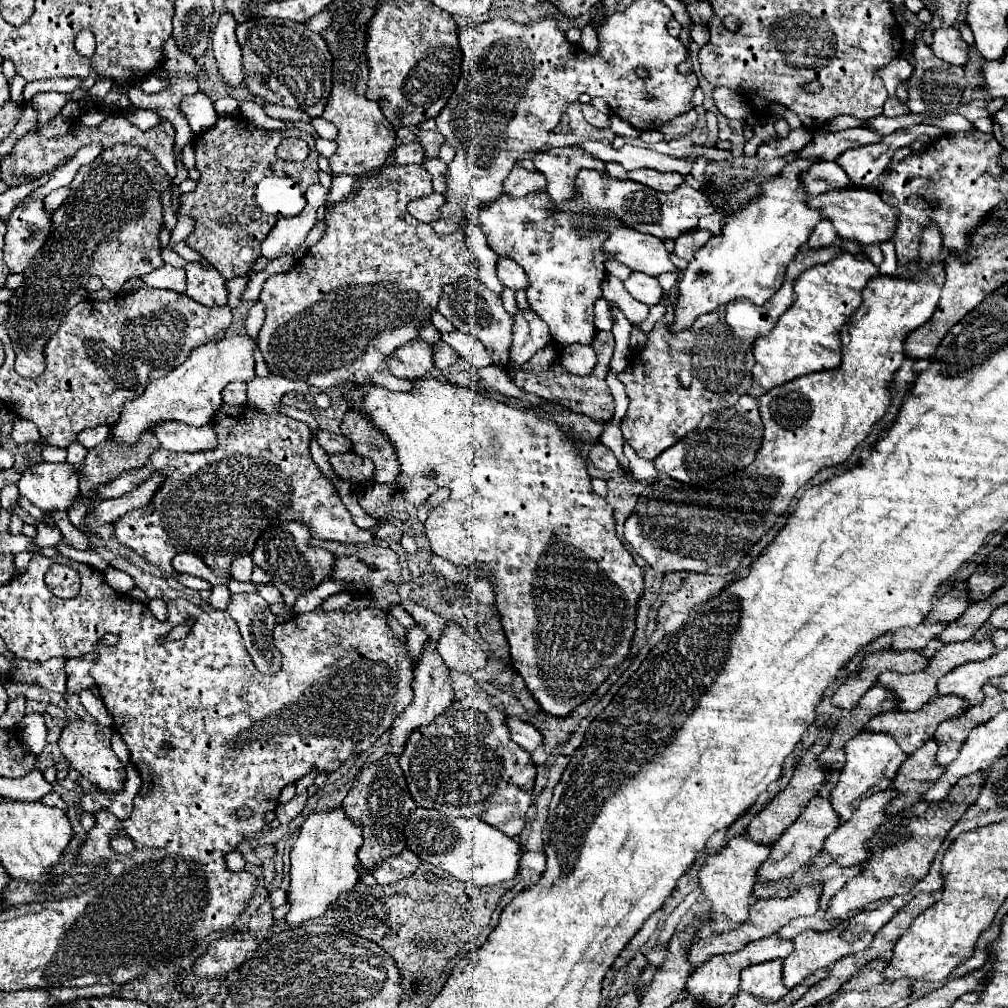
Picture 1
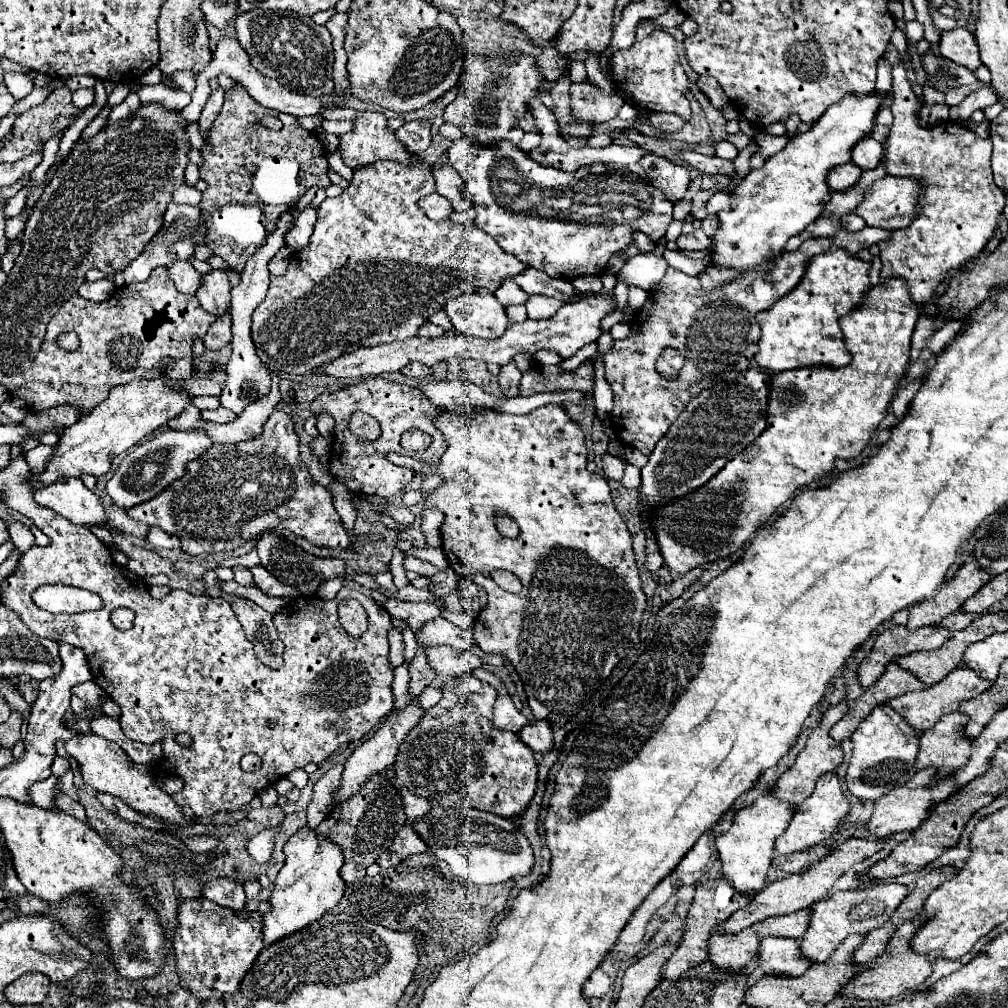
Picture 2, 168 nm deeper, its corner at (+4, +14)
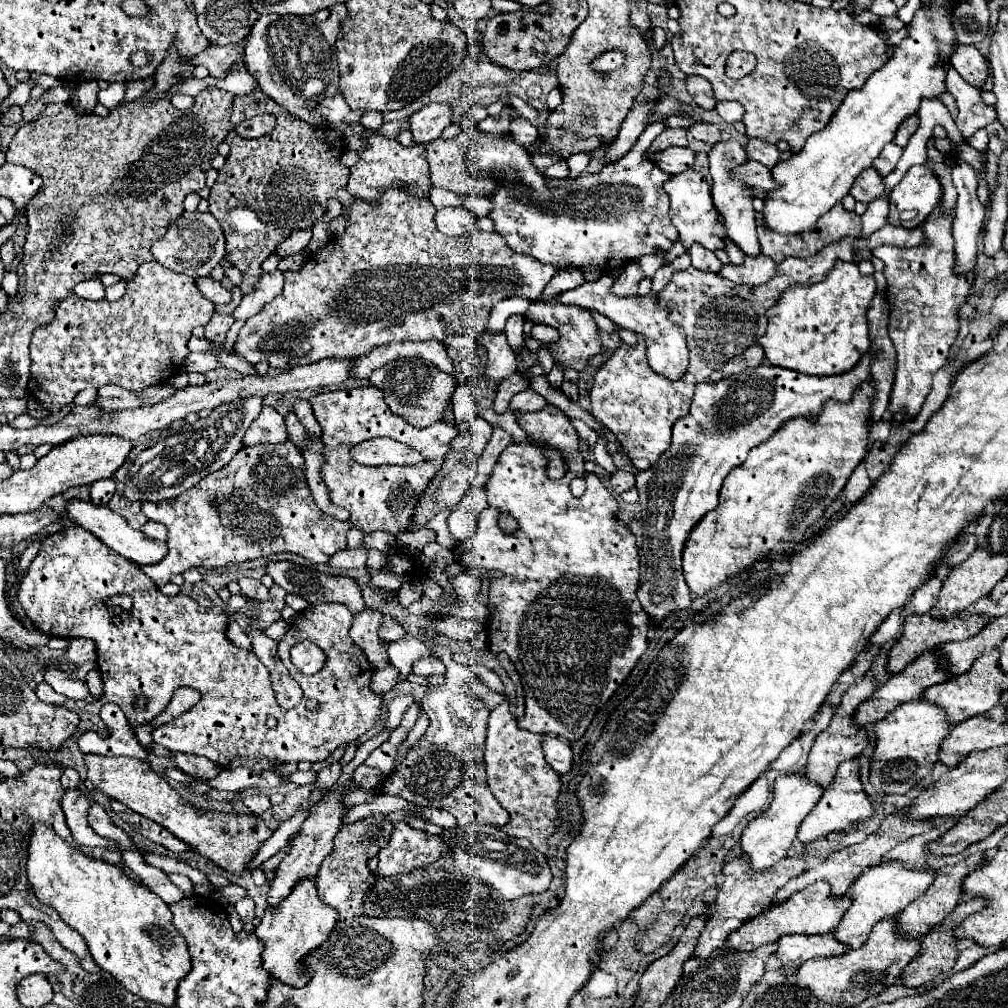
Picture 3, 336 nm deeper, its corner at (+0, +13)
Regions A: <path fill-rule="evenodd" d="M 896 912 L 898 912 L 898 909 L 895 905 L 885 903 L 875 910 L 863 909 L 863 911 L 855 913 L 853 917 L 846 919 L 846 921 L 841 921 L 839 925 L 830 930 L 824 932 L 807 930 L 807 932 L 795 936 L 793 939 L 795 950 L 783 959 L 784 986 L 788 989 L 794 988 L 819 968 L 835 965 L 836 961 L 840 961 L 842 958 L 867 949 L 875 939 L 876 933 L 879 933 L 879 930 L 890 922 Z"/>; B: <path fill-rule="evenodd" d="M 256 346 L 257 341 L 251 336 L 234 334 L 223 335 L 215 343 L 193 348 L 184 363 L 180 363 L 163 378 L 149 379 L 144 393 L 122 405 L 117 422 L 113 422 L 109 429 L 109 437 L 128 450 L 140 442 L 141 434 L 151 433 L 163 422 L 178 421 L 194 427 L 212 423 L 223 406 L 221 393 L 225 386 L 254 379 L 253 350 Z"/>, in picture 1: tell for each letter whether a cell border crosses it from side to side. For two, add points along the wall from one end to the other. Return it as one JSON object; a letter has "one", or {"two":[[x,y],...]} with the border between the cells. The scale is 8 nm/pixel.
{"A":"one","B":"one"}

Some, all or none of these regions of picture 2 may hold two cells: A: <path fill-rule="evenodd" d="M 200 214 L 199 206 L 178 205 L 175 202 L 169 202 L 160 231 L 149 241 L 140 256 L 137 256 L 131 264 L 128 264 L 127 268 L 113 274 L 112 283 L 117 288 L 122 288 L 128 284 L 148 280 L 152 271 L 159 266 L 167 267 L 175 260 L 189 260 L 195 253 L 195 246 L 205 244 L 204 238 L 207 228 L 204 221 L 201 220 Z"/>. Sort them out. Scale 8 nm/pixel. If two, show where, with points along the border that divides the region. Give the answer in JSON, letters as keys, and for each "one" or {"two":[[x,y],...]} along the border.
{"A":"one"}

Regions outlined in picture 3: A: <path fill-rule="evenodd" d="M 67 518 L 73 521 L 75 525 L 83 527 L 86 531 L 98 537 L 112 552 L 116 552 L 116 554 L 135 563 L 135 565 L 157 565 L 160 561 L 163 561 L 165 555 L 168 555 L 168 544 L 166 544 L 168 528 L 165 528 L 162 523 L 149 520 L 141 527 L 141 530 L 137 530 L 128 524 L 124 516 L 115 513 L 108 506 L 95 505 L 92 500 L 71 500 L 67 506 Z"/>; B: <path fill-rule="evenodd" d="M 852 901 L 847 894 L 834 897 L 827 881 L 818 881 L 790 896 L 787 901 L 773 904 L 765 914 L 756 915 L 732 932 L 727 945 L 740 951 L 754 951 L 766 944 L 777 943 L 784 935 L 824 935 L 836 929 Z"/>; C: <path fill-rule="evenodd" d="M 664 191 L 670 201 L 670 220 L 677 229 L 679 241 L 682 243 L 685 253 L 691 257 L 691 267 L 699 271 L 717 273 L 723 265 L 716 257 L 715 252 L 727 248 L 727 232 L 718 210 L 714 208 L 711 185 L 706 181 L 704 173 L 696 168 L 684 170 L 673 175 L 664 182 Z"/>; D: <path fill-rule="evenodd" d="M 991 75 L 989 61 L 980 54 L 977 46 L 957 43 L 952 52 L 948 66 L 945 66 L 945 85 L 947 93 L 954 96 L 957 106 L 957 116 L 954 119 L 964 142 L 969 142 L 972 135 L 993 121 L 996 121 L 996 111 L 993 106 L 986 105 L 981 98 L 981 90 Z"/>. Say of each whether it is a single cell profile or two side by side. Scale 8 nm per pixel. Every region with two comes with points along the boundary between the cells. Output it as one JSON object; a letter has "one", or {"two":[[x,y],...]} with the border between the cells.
{"A":{"two":[[140,530],[152,538],[165,541]]},"B":"one","C":{"two":[[689,252],[688,250],[695,243],[714,252]]},"D":{"two":[[950,63],[966,81],[980,90]]}}

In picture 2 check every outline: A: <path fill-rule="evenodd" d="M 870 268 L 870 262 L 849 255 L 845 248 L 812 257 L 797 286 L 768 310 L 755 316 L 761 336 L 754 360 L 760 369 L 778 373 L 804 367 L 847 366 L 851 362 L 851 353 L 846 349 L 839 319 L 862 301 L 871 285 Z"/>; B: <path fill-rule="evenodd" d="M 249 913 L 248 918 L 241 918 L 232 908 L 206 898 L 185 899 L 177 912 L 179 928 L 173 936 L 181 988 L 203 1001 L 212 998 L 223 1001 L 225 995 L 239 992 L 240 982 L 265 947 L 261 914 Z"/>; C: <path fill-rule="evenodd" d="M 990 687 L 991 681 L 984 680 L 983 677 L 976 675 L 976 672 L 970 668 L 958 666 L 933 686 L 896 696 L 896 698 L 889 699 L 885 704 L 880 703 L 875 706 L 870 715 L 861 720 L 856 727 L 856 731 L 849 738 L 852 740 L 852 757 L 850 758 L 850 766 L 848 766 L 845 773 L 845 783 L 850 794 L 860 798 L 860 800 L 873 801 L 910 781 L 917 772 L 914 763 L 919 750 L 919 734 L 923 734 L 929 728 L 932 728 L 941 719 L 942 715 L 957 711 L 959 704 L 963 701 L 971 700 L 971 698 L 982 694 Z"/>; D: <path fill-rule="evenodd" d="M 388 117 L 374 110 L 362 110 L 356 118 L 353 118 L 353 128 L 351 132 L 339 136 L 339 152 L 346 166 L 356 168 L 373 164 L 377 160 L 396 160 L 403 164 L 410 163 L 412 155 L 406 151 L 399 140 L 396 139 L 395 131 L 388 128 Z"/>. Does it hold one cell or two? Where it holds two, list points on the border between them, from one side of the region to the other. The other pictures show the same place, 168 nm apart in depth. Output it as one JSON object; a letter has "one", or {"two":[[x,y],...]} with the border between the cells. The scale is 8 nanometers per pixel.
{"A":"one","B":"one","C":{"two":[[884,705],[891,707],[919,733]]},"D":"one"}

